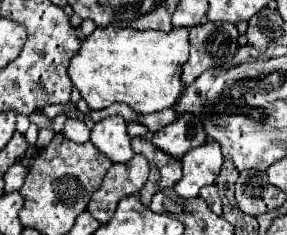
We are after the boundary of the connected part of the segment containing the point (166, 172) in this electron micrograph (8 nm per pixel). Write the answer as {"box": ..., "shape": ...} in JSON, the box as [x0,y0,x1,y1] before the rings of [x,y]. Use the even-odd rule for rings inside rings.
{"box":[132,138,182,206],"shape":[[[134,138],[132,140],[132,150],[136,154],[142,154],[148,158],[150,162],[150,176],[146,186],[140,190],[140,200],[144,206],[150,206],[152,196],[158,190],[164,188],[172,188],[180,178],[182,178],[182,166],[176,158],[172,158],[170,154],[158,150],[152,142],[142,140],[142,138]]]}

